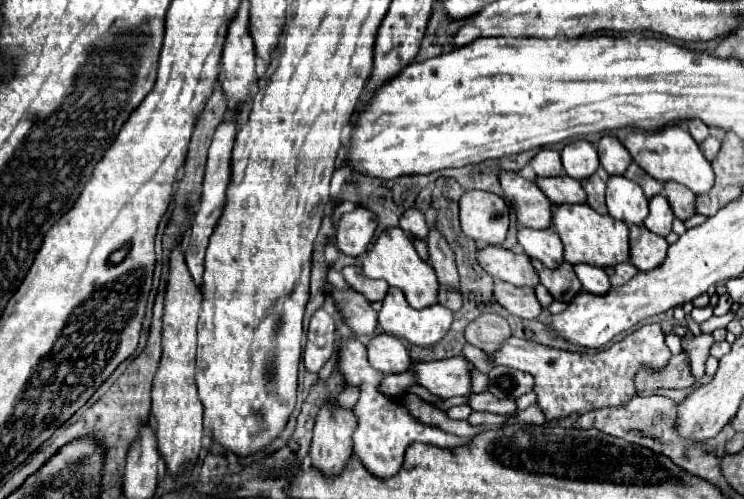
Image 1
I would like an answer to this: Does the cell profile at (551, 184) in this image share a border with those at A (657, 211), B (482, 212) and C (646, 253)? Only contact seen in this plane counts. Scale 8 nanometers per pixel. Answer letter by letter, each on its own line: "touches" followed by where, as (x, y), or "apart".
A: apart
B: apart
C: apart

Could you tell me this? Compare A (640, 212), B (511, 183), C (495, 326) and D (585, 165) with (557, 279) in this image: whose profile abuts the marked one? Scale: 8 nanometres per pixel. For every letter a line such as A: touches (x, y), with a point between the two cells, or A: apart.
A: apart
B: apart
C: apart
D: apart

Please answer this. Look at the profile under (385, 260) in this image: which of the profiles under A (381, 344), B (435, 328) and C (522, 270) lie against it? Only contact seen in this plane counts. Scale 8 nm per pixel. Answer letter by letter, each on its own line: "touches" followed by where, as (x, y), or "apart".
A: apart
B: touches (408, 301)
C: apart

